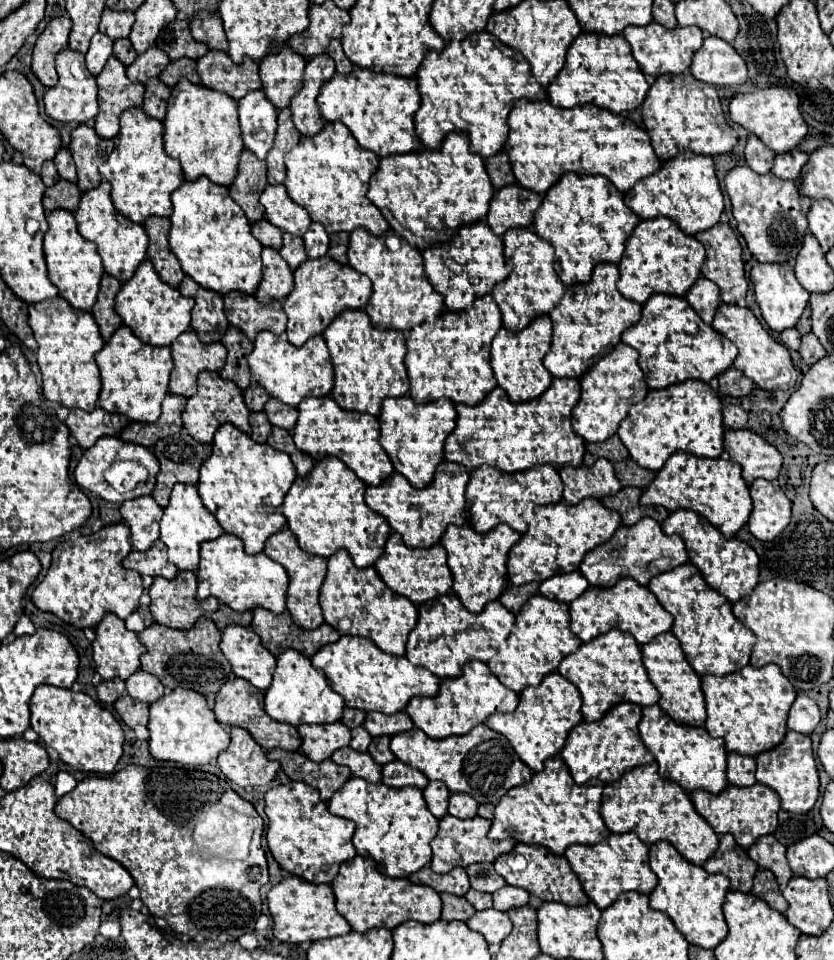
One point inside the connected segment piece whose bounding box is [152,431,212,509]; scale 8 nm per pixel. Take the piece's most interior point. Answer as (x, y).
(180, 456)

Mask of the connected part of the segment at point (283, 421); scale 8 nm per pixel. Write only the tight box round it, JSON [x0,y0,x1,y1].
[264,399,298,431]

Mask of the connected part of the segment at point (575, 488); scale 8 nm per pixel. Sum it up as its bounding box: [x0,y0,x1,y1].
[560,459,622,505]

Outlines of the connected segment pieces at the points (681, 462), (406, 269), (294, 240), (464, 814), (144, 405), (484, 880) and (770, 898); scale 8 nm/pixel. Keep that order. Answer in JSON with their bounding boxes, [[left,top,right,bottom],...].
[[640,451,752,539],[348,229,444,331],[280,233,308,271],[448,793,478,819],[96,325,174,423],[466,863,506,893],[752,869,786,913]]

